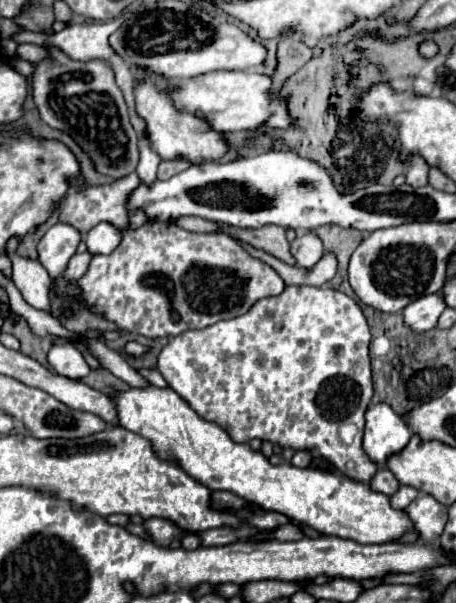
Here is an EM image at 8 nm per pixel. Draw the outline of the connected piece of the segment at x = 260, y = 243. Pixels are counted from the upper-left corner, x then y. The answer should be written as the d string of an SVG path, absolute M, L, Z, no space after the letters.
M264 226L264 228L258 228L258 230L228 228L228 234L252 244L254 248L266 250L268 254L276 256L278 260L282 260L282 262L286 262L290 266L296 266L296 258L292 256L290 240L286 238L284 228L276 228L276 226Z

